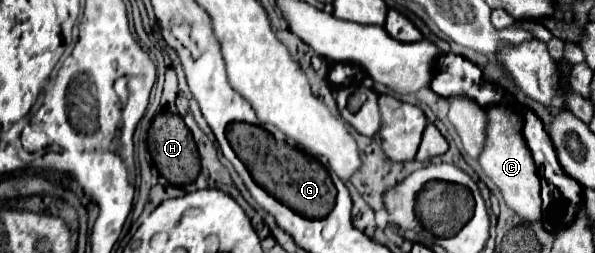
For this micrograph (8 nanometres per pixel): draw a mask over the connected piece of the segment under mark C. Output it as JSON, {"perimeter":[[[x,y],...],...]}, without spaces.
{"perimeter":[[[490,106],[488,114],[488,138],[486,146],[478,158],[484,174],[500,188],[502,198],[508,208],[512,208],[520,218],[536,222],[542,218],[542,198],[540,198],[540,178],[532,154],[522,138],[522,120],[512,108]]]}

